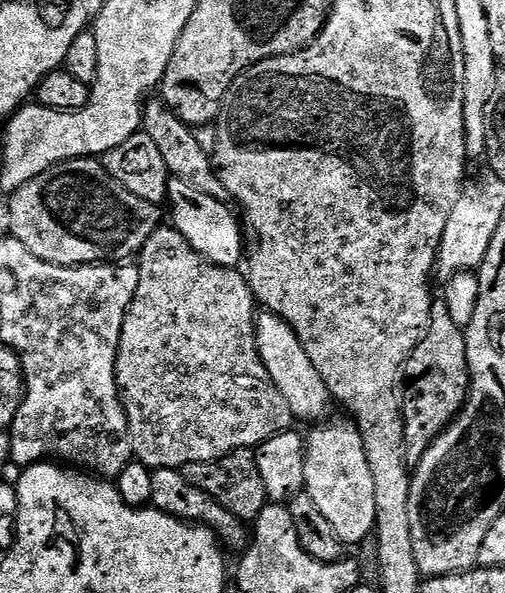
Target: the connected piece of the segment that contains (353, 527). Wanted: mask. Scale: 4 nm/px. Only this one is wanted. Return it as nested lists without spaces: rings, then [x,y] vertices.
[[[346,417],[336,422],[324,421],[305,438],[305,492],[313,496],[313,504],[333,524],[333,532],[345,544],[363,542],[372,537],[377,516],[377,496],[373,488],[373,476],[369,472],[369,460],[365,460],[365,444],[355,423]]]

